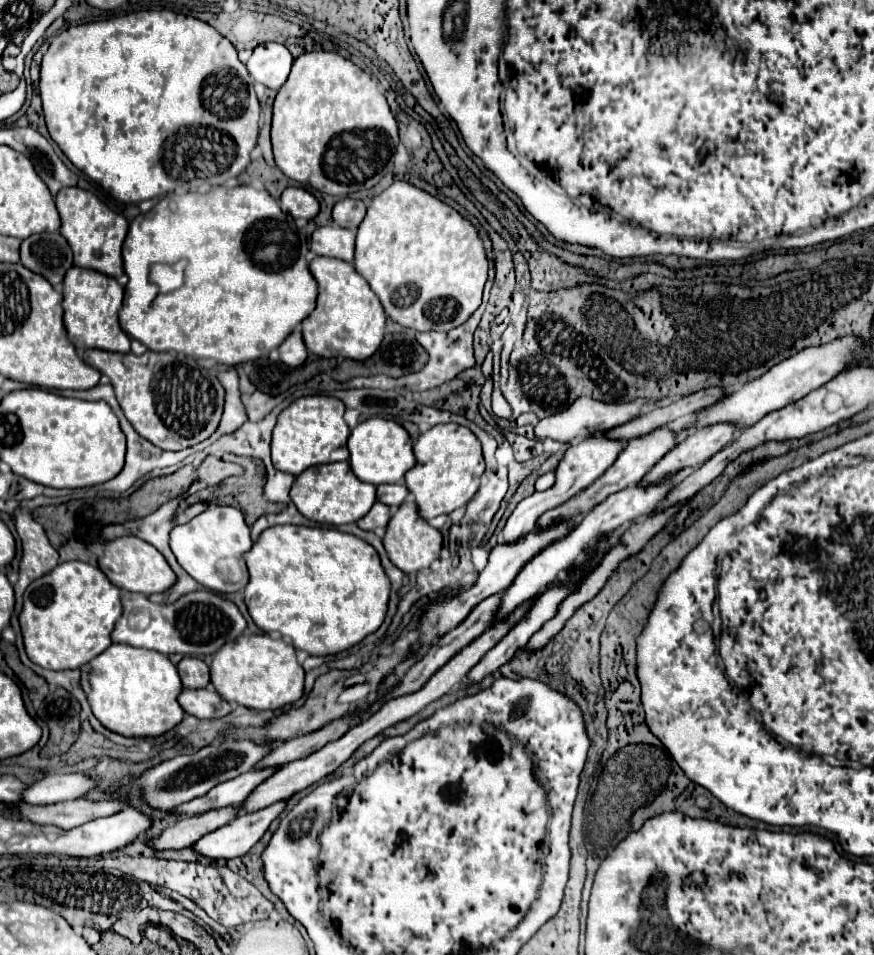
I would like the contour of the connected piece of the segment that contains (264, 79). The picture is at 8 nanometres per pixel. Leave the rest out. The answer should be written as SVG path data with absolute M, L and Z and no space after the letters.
M269 42L259 44L253 50L253 56L247 60L247 70L255 82L261 82L271 90L279 90L289 76L291 62L293 56L283 44Z

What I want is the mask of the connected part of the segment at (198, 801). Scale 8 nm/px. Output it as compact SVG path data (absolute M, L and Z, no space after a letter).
M277 766L277 768L253 768L253 770L241 774L241 776L233 778L233 780L227 780L225 784L217 784L215 788L211 788L209 794L199 796L199 798L195 798L195 800L191 800L191 802L185 802L185 804L177 806L173 812L177 812L177 814L201 814L201 812L207 812L207 810L213 810L213 808L225 808L225 806L229 806L229 804L241 804L263 780L267 780L269 776L273 776L279 768L281 768L281 766Z

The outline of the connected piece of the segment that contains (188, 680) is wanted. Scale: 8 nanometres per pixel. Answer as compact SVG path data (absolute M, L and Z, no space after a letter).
M183 658L179 664L179 674L185 688L207 688L211 682L209 666L199 658Z

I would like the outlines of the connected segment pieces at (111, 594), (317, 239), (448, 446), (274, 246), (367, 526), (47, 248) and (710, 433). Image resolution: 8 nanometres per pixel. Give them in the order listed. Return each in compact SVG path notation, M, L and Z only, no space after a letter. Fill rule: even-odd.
M63 562L25 592L19 622L27 656L47 670L81 668L113 644L111 632L121 614L121 590L97 566Z
M321 226L313 232L311 250L319 256L333 256L345 262L353 262L355 254L355 230L341 226Z
M439 424L419 436L413 448L417 456L415 468L405 474L405 484L413 492L419 506L419 516L431 520L439 514L449 514L455 508L465 506L477 492L485 462L477 436L459 424Z
M217 186L211 192L199 194L199 192L189 192L183 196L169 196L163 198L161 202L155 204L155 208L147 214L139 214L131 226L129 226L129 234L125 238L125 244L122 247L123 266L125 266L125 274L129 276L129 282L125 286L125 300L119 310L119 320L121 320L121 328L131 336L137 338L141 344L145 344L149 350L153 352L185 352L189 356L197 356L197 358L213 358L219 364L225 366L237 366L249 360L255 360L267 352L271 352L273 348L277 348L315 308L315 300L317 300L317 282L309 270L307 264L307 236L295 226L295 218L285 214L279 204L269 196L267 190L255 190L251 186L237 186L237 188L225 188L225 186ZM181 258L189 260L189 270L187 270L187 278L185 284L173 292L167 294L157 294L157 298L151 302L149 298L149 266L163 262L163 264L173 264L179 262Z
M373 504L373 508L369 510L369 516L363 516L357 526L361 530L375 530L375 528L385 528L387 522L391 520L391 508L387 504Z
M59 230L41 232L21 242L21 264L61 288L67 270L73 266L73 252Z
M713 424L709 428L701 428L691 432L683 442L679 442L669 456L663 456L651 472L643 478L643 484L653 484L677 470L687 470L687 468L697 468L705 460L709 460L713 454L717 454L723 446L727 446L737 428L733 424Z

